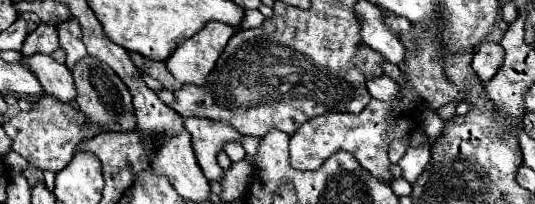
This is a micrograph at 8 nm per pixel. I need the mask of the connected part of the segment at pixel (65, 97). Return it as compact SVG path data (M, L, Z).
M49 55L25 57L25 63L37 75L37 79L43 85L43 89L51 97L55 97L61 103L73 103L77 99L75 79L73 79L71 71L65 65L55 63Z

